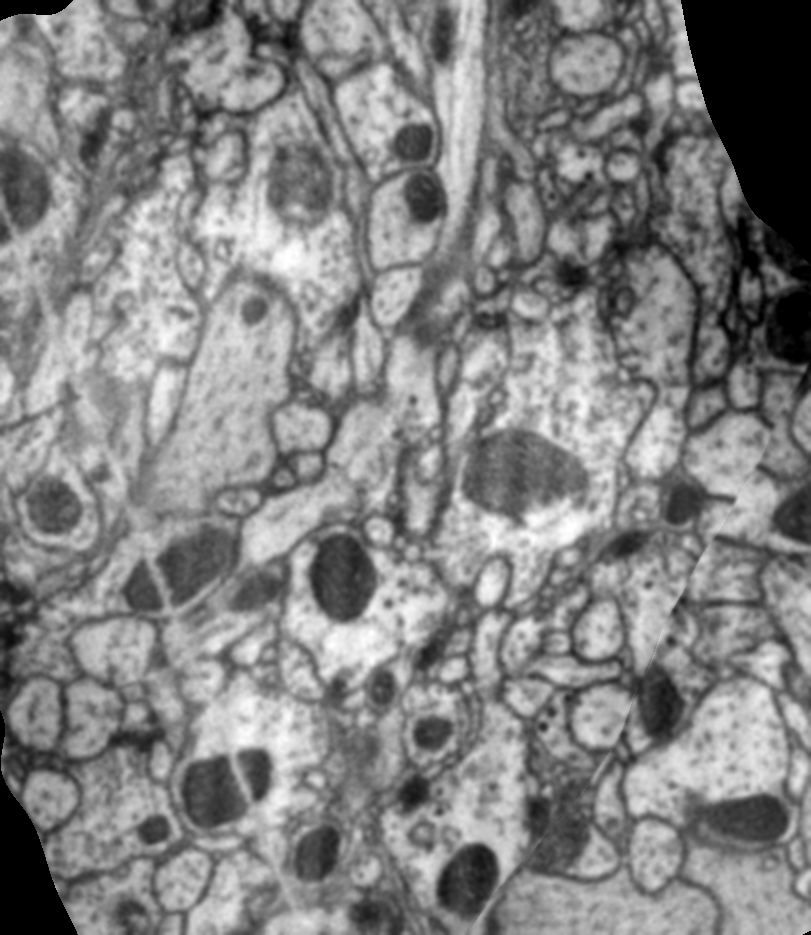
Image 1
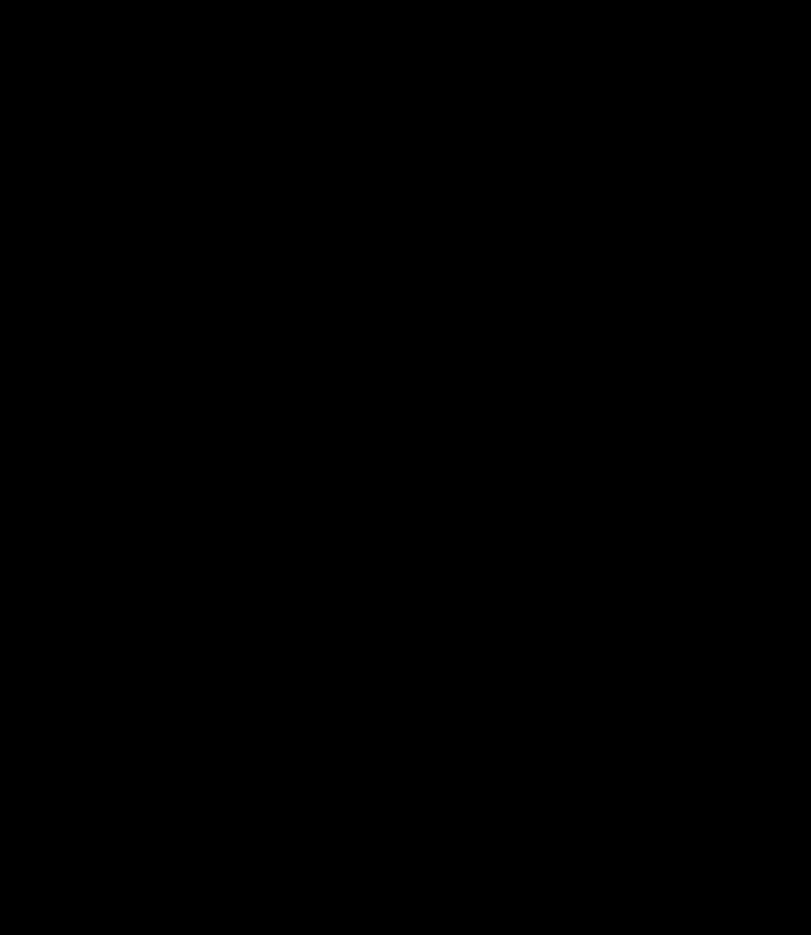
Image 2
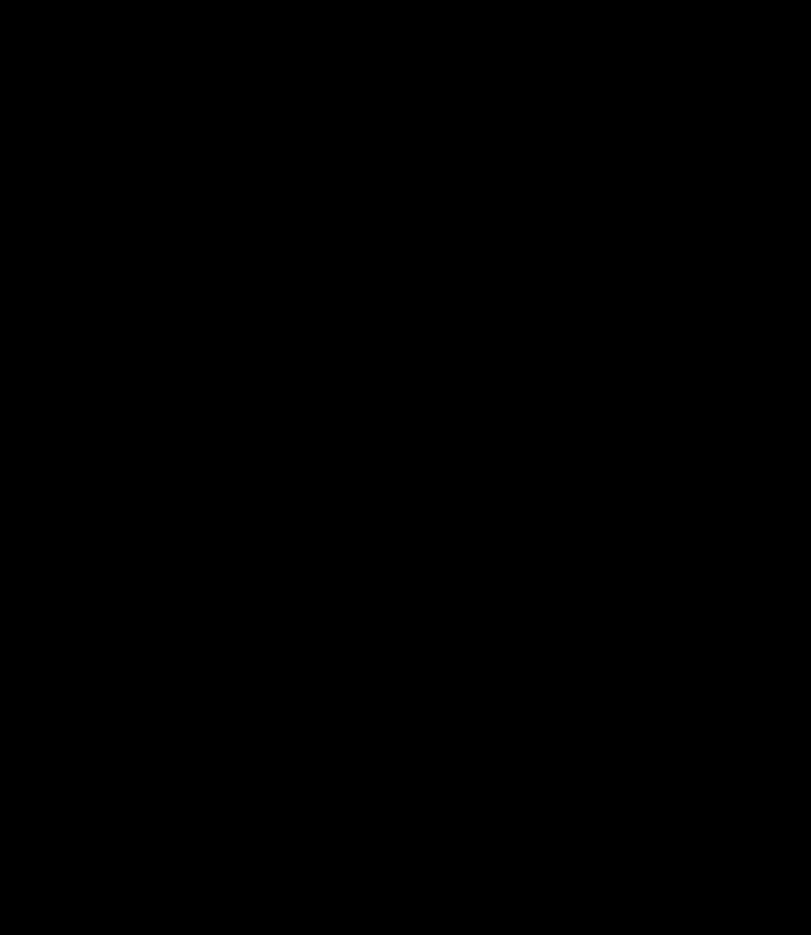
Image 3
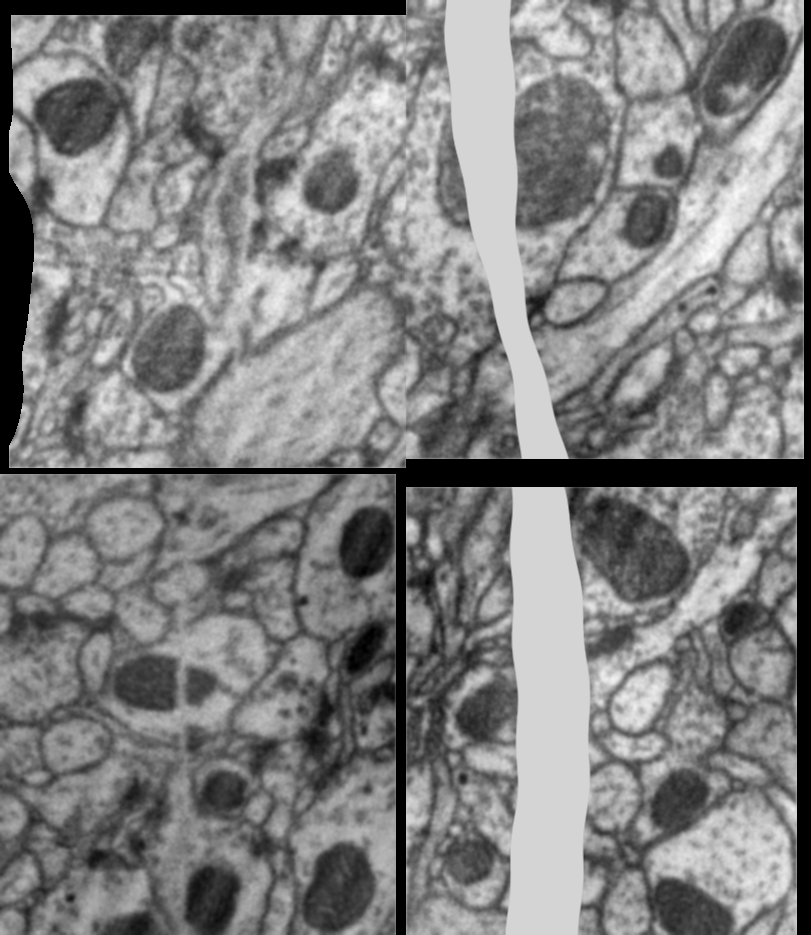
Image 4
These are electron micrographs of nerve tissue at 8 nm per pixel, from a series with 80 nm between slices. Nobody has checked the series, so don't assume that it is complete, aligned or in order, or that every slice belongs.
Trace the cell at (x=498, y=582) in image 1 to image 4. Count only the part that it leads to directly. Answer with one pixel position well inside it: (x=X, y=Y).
(x=497, y=600)

